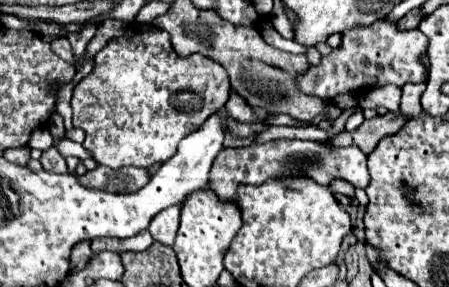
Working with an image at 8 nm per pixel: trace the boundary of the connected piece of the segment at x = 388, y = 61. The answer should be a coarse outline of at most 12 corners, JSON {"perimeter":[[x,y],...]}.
{"perimeter":[[380,19],[296,75],[306,95],[426,83],[428,39]]}

